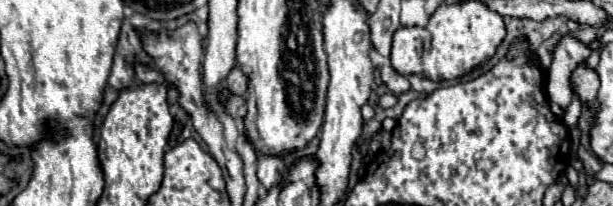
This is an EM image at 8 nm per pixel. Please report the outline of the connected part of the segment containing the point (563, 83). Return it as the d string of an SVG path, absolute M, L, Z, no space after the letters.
M563 37L559 41L559 45L555 47L555 53L553 53L553 63L551 67L547 69L547 95L553 103L561 105L563 109L567 109L567 105L571 103L571 97L573 97L573 91L571 91L571 83L569 83L569 77L571 77L571 71L583 61L587 59L591 53L589 45L585 43L579 43L577 39L573 37Z

